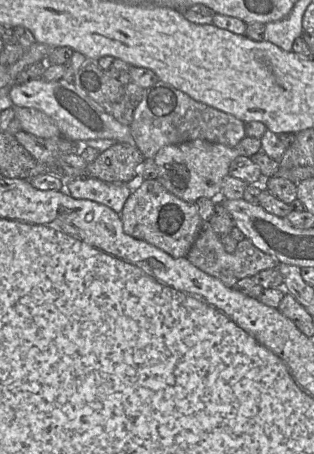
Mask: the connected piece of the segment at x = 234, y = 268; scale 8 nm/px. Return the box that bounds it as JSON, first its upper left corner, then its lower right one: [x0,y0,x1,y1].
[186,223,278,288]

